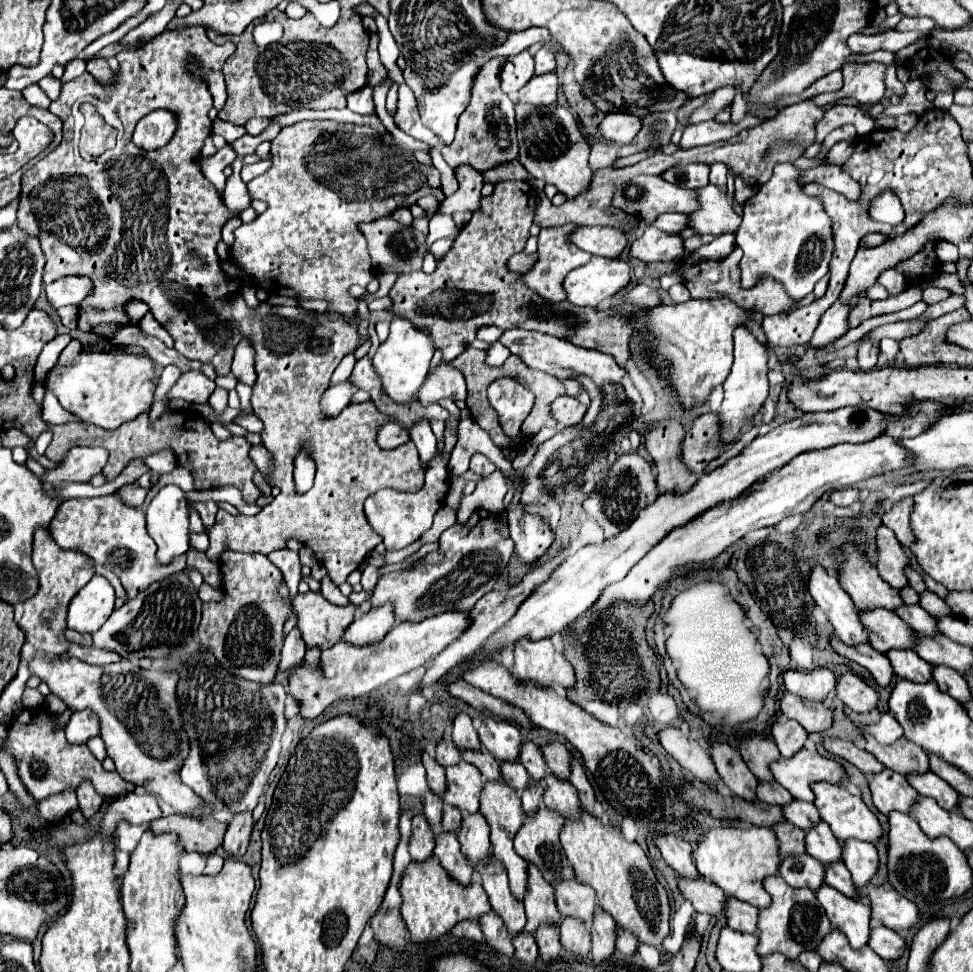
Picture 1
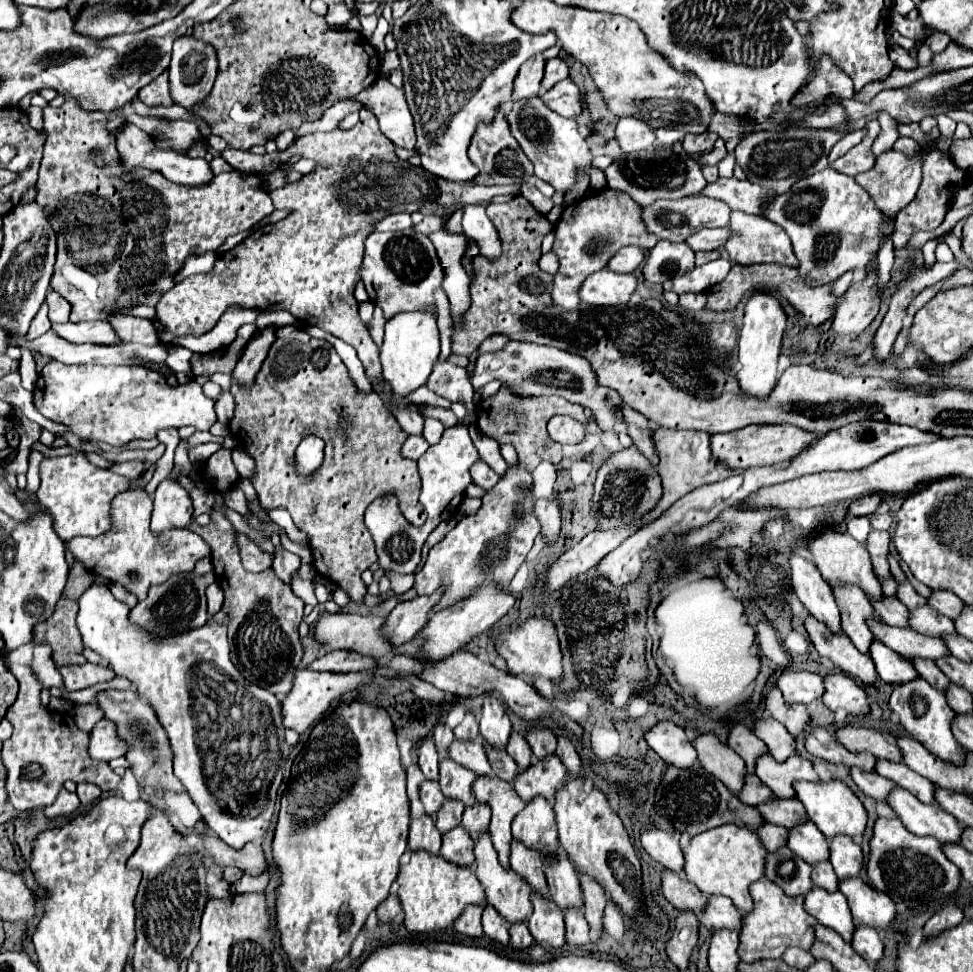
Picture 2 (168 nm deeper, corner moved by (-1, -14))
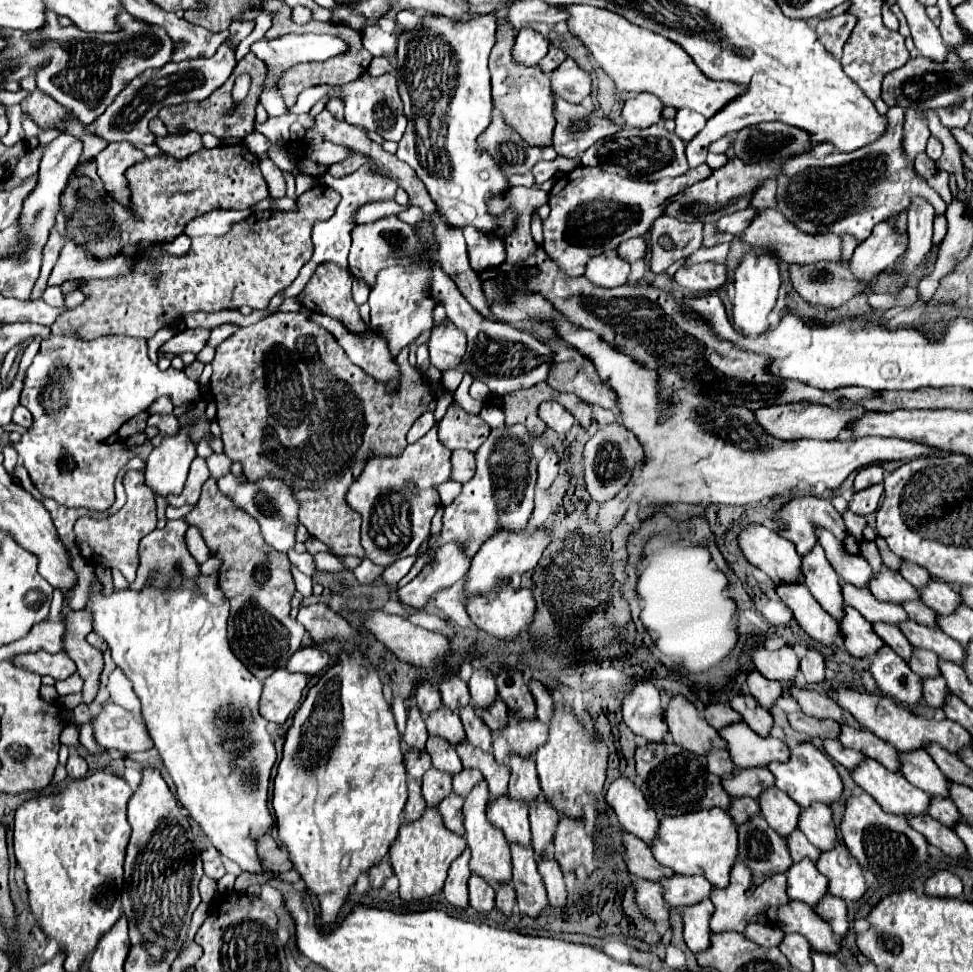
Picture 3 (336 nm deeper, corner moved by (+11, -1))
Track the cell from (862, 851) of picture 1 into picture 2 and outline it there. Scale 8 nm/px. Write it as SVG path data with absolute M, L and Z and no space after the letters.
M836 834L830 840L830 862L834 866L836 876L842 880L848 876L858 876L864 864L864 854L850 836Z

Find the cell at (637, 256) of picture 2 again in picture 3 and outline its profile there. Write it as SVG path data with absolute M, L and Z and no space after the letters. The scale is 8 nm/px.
M634 237L634 239L628 239L628 241L620 243L618 249L616 249L616 253L618 253L618 257L622 257L624 261L632 263L632 261L642 259L642 257L646 255L646 243L644 243L642 237Z

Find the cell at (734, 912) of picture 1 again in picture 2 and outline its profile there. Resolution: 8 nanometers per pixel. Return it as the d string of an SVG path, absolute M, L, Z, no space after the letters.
M710 896L706 908L700 912L700 924L704 924L708 930L720 930L720 928L734 928L740 930L740 910L732 904L726 896Z

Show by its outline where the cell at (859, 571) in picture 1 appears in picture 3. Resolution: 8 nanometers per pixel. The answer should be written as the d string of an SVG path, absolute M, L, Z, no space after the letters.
M798 497L794 501L790 501L788 505L784 505L782 511L778 511L774 515L774 529L780 537L792 541L796 545L796 551L804 557L812 551L812 547L818 543L818 537L816 537L816 527L822 527L822 529L828 529L834 533L834 537L844 543L846 539L846 533L848 529L844 529L844 519L838 515L838 511L834 509L834 505L828 501L828 499L818 499L818 497Z

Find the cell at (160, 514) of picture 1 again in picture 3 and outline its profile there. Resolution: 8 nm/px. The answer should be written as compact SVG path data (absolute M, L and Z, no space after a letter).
M186 431L176 437L166 437L146 461L146 485L154 495L170 497L180 495L188 475L190 463L196 459L196 445L190 441Z

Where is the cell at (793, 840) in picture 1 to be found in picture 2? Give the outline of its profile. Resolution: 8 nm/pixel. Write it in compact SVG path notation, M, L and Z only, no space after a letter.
M766 822L756 830L756 834L758 834L758 838L766 850L776 850L776 848L786 844L788 830L784 826L776 826L776 824Z

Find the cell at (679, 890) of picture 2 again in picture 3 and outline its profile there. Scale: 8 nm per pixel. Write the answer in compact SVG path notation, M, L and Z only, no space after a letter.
M626 833L624 835L624 845L626 845L626 865L628 871L640 879L648 879L648 881L662 881L666 877L672 877L674 871L668 867L662 867L654 857L650 847L640 841L638 837Z

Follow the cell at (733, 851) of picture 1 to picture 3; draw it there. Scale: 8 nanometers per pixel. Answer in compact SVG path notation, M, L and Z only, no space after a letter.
M704 809L700 813L688 813L682 817L664 817L656 841L650 845L656 861L670 867L678 875L702 875L714 887L726 887L730 881L732 863L738 857L736 823L724 809Z

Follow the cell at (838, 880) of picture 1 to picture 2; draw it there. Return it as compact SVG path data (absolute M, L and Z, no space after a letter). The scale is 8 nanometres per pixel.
M828 860L818 862L812 870L812 882L816 886L824 886L826 890L838 890L838 876L834 874L834 868Z

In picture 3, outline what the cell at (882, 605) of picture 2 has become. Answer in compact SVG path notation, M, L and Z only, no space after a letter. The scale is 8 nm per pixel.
M820 529L818 533L820 537L820 545L826 551L828 561L832 563L832 567L836 569L836 573L856 585L856 587L870 587L872 581L872 567L868 565L868 561L864 561L864 557L854 557L850 555L844 545L838 543L836 537L832 537L832 533L828 533L826 529Z

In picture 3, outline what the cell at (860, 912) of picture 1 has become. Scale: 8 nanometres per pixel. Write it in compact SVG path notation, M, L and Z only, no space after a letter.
M802 859L794 863L786 873L788 877L788 895L792 901L804 901L812 909L824 899L828 893L828 879L816 869L810 859Z

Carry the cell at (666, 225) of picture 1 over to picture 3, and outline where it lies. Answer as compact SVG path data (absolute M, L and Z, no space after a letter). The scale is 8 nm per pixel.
M748 207L748 209L744 209L744 211L736 211L736 213L732 213L732 215L724 215L724 217L716 223L716 231L738 235L738 233L742 233L742 231L748 227L748 223L752 221L754 213L756 213L756 209L750 209L750 207Z

